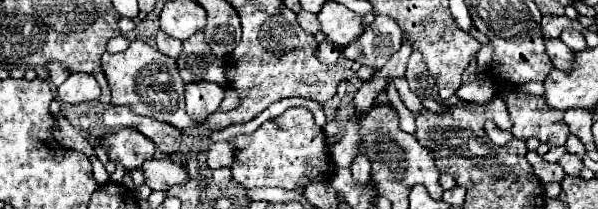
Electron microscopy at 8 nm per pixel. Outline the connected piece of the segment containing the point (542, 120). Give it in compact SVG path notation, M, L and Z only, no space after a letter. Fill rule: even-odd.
M502 79L497 80L497 95L505 99L511 121L513 121L513 137L527 139L537 137L549 145L565 145L569 127L563 123L563 111L551 109L543 97L517 93Z

